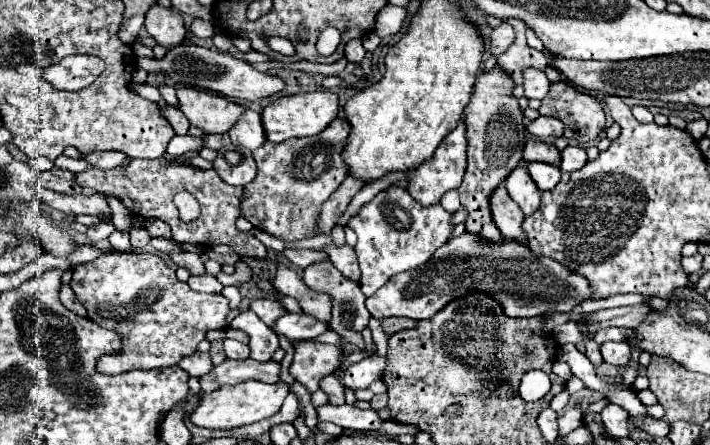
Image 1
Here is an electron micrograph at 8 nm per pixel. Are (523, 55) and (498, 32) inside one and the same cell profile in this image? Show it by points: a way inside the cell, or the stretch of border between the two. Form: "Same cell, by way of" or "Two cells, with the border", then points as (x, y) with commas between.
Two cells, with the border (497, 58), (502, 56), (502, 53), (514, 42), (515, 31), (512, 23)

